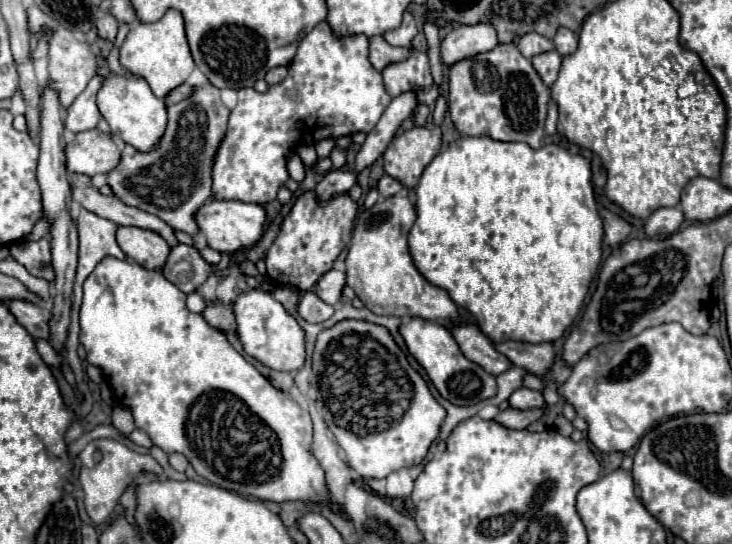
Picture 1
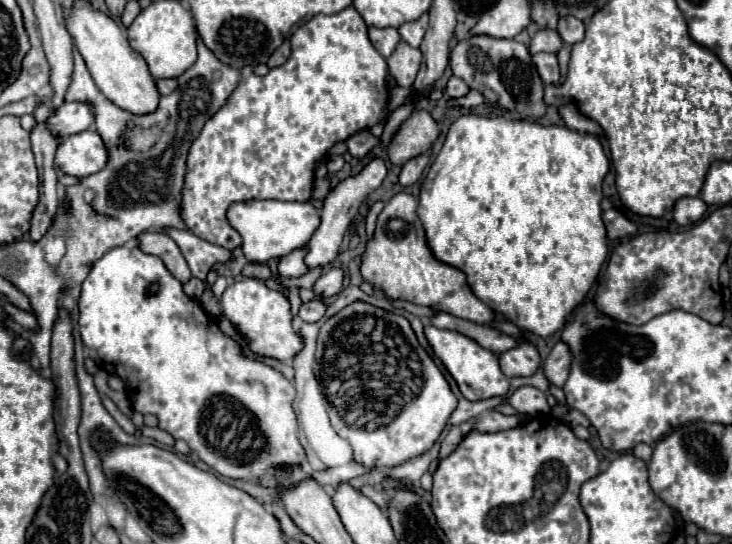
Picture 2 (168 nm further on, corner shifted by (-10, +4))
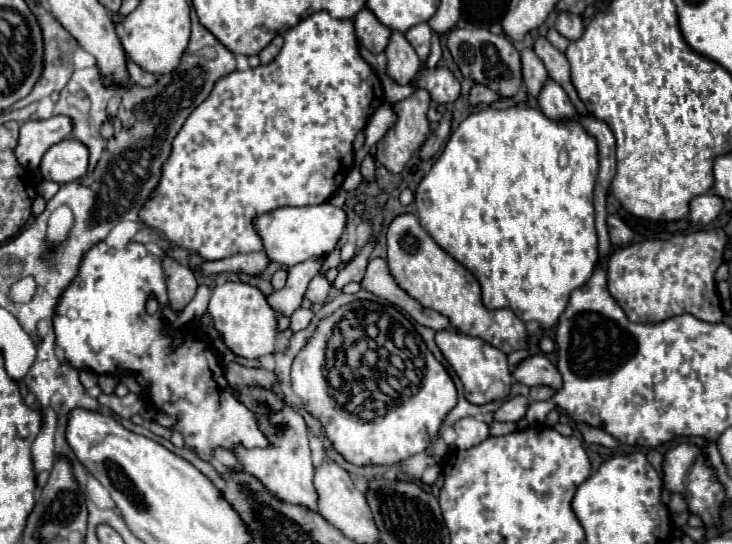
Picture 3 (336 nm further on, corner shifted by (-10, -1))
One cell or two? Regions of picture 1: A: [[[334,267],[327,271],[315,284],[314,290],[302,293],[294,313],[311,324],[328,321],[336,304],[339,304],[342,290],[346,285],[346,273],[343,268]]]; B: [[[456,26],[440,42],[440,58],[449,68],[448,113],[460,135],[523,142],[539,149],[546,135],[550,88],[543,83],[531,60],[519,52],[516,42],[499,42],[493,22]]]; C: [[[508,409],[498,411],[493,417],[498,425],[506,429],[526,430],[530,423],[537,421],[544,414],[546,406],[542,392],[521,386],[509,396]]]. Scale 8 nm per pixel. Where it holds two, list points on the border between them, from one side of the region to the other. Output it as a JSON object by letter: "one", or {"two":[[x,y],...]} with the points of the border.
{"A":{"two":[[314,290],[321,299],[334,306]]},"B":{"two":[[499,42],[489,50],[462,57],[448,66]]},"C":{"two":[[510,407],[519,409],[543,408]]}}

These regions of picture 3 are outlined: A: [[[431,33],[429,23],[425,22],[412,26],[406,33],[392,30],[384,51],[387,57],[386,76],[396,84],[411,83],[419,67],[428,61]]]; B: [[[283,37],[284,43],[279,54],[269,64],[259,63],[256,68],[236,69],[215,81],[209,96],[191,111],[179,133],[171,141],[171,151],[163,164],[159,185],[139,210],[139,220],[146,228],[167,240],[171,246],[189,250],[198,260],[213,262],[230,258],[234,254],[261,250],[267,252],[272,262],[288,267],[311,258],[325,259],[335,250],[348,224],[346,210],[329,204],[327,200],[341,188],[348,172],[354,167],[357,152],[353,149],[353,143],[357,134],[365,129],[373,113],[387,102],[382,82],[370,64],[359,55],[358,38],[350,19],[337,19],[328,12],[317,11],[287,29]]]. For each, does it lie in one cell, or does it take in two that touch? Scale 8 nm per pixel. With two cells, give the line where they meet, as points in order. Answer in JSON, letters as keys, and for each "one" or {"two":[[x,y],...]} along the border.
{"A":{"two":[[405,33],[406,40],[422,64]]},"B":{"two":[[326,203],[277,207],[261,214],[254,221],[254,226],[262,239],[264,249]]}}

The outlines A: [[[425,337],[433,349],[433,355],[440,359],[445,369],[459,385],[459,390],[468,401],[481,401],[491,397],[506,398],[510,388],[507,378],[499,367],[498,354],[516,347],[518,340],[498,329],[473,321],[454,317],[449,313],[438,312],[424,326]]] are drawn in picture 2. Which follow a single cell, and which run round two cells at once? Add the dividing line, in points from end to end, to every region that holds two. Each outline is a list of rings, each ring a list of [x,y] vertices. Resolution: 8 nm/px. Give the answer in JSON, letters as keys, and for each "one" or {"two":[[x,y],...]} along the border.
{"A":{"two":[[429,323],[439,328],[460,332],[497,354]]}}

